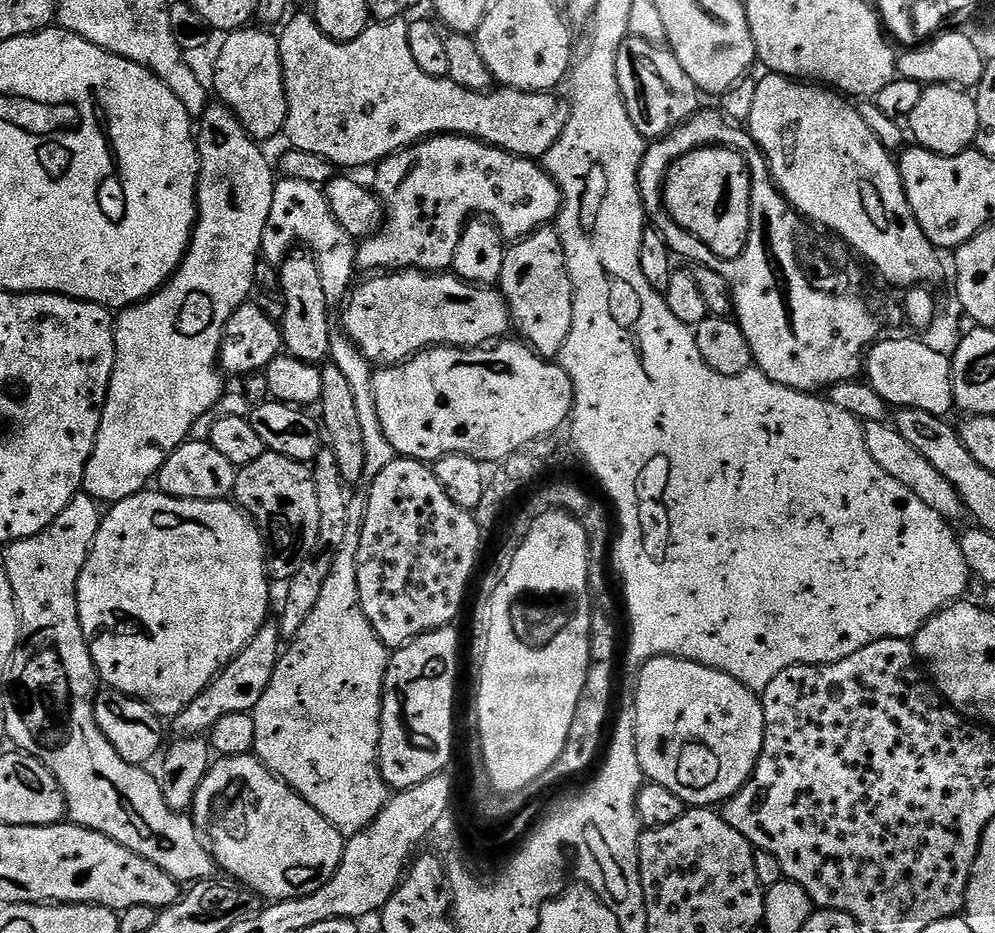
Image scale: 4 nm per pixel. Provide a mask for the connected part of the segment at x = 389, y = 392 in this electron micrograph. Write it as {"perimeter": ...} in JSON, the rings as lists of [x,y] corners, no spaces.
{"perimeter":[[[508,338],[503,342],[493,343],[491,346],[481,346],[478,348],[425,348],[424,351],[416,353],[415,356],[407,359],[402,364],[381,367],[372,373],[372,389],[374,390],[374,402],[378,406],[378,422],[382,422],[382,434],[394,446],[397,457],[409,460],[422,460],[425,462],[435,462],[443,456],[469,456],[481,462],[496,460],[503,462],[508,457],[513,456],[518,450],[528,447],[530,444],[543,441],[544,436],[551,432],[556,432],[560,427],[569,423],[574,404],[574,386],[566,374],[566,370],[560,367],[559,363],[549,362],[545,357],[532,351],[527,344],[517,342]]]}

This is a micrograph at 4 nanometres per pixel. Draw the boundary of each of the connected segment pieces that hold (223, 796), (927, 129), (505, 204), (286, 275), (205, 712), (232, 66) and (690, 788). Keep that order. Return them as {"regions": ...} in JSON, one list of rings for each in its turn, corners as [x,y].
{"regions":[[[[255,755],[246,756],[225,756],[217,759],[215,763],[209,767],[206,778],[202,778],[202,786],[198,786],[198,794],[194,794],[194,802],[190,809],[192,821],[196,823],[196,830],[206,841],[206,847],[212,853],[212,858],[217,869],[220,868],[224,872],[229,872],[231,879],[237,884],[243,884],[251,892],[255,892],[257,896],[268,902],[277,900],[293,900],[294,898],[302,898],[314,894],[318,890],[322,890],[322,886],[326,886],[326,882],[330,882],[330,878],[338,870],[338,866],[342,862],[342,854],[346,843],[345,837],[340,835],[340,831],[330,826],[330,822],[326,822],[326,818],[322,818],[322,814],[318,814],[318,810],[314,810],[314,806],[310,806],[310,802],[306,802],[306,798],[302,798],[296,793],[292,787],[284,780],[276,776],[264,763],[256,759]]],[[[930,84],[925,87],[918,106],[906,118],[907,127],[917,145],[939,156],[957,156],[969,151],[978,134],[978,106],[975,95],[954,84]]],[[[429,136],[380,161],[375,172],[374,191],[384,205],[384,225],[356,250],[356,267],[363,271],[365,268],[368,274],[380,274],[385,270],[443,273],[452,267],[458,238],[462,238],[469,220],[487,218],[504,235],[505,241],[515,242],[539,228],[549,227],[559,217],[562,207],[560,186],[544,169],[543,163],[527,156],[515,156],[493,144],[483,144],[472,136]]],[[[300,246],[283,257],[284,265],[280,268],[280,292],[284,295],[284,320],[282,335],[287,355],[298,358],[307,364],[319,365],[329,359],[332,350],[333,321],[328,321],[330,306],[326,302],[326,290],[322,290],[322,274],[315,256],[307,248]]],[[[272,622],[264,624],[262,630],[258,630],[258,634],[254,634],[254,638],[250,638],[250,642],[243,650],[220,671],[215,680],[210,682],[210,686],[206,686],[206,690],[202,690],[202,694],[198,694],[198,698],[194,698],[190,706],[186,706],[186,710],[171,717],[171,731],[173,728],[176,731],[175,735],[180,738],[186,736],[204,738],[211,733],[219,720],[226,718],[226,714],[251,712],[258,706],[262,694],[266,694],[270,678],[274,678],[276,663],[280,661],[281,655],[282,637],[279,627]]],[[[245,26],[223,37],[224,45],[212,68],[210,88],[215,99],[231,110],[245,130],[257,142],[272,140],[284,131],[288,120],[288,99],[284,89],[284,71],[280,41],[271,31],[260,26]]],[[[659,656],[639,665],[636,676],[636,749],[638,750],[638,762],[642,766],[645,777],[651,783],[658,786],[666,786],[666,790],[674,790],[678,798],[684,800],[688,806],[720,806],[725,800],[729,800],[742,785],[749,780],[756,768],[760,757],[760,751],[764,745],[764,705],[757,693],[750,691],[742,682],[730,678],[730,674],[719,672],[713,668],[707,668],[701,664],[695,664],[692,660],[679,660],[673,656]]]]}

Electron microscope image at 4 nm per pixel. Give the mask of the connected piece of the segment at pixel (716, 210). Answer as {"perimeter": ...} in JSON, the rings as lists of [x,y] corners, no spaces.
{"perimeter":[[[711,145],[691,151],[667,172],[664,206],[683,229],[706,242],[714,254],[733,260],[744,252],[751,239],[754,197],[749,166],[732,148]]]}

